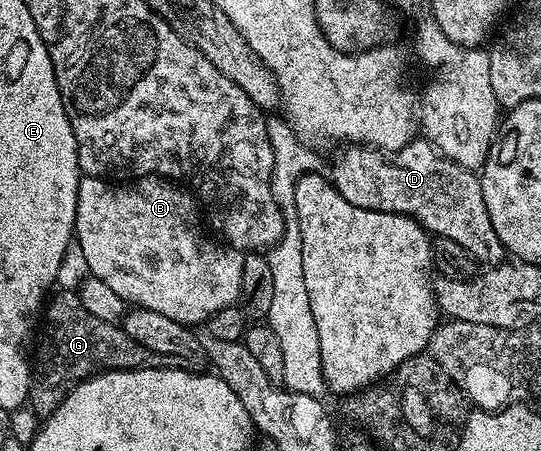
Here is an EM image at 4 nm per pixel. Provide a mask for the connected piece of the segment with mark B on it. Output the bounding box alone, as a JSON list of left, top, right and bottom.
[74,176,244,326]

